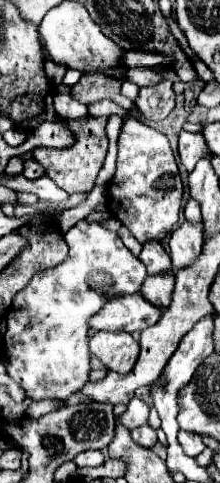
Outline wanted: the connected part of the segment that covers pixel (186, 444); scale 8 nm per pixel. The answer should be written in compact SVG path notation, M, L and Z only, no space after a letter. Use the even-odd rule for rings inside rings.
M180 431L178 433L178 443L182 445L182 449L184 449L184 453L188 457L196 457L204 449L200 435L198 433L190 433L190 431Z

